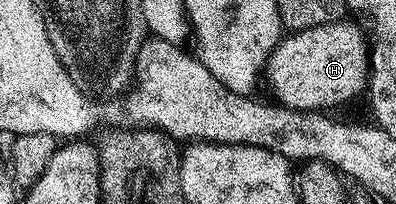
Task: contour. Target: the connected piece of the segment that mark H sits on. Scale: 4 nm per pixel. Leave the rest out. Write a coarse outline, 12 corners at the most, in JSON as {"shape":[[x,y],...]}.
{"shape":[[348,19],[277,42],[267,81],[287,109],[366,92],[367,37]]}

